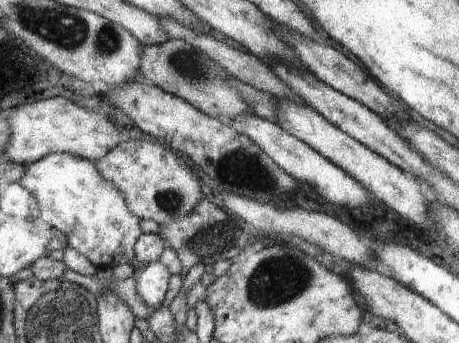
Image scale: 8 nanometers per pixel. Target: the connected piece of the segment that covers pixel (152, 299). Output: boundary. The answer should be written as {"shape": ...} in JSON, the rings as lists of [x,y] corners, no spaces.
{"shape":[[[156,261],[149,263],[137,278],[140,294],[150,306],[162,306],[170,292],[170,277],[170,268],[164,262]]]}

